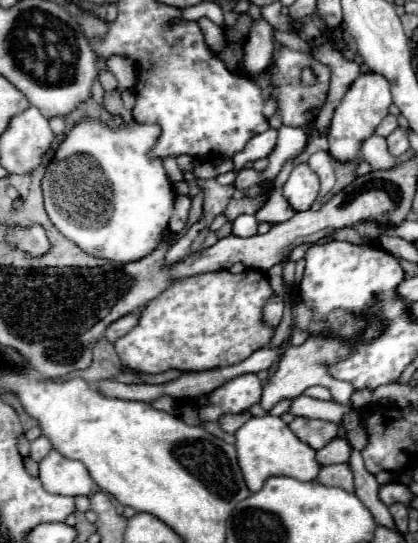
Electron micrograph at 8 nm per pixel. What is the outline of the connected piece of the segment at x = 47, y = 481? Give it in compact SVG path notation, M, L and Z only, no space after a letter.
M50 450L40 462L40 482L50 494L62 496L88 496L94 484L82 462L70 460L56 450Z

